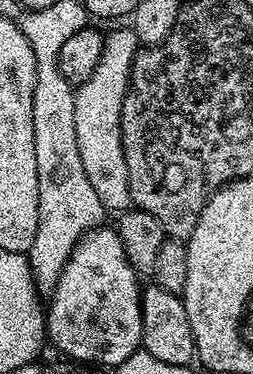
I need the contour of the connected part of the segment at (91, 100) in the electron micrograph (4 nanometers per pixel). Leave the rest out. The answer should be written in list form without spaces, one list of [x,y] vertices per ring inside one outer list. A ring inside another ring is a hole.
[[[129,25],[122,26],[119,30],[107,33],[102,39],[100,64],[96,64],[96,72],[84,80],[74,91],[75,114],[86,114],[86,130],[92,130],[92,136],[86,132],[86,140],[90,138],[92,144],[98,144],[88,154],[98,156],[98,160],[88,160],[87,174],[94,174],[92,186],[103,202],[105,209],[112,212],[122,212],[131,205],[130,185],[128,184],[128,164],[124,160],[124,144],[122,143],[122,105],[126,89],[130,87],[130,69],[137,56],[140,43],[136,32]]]

